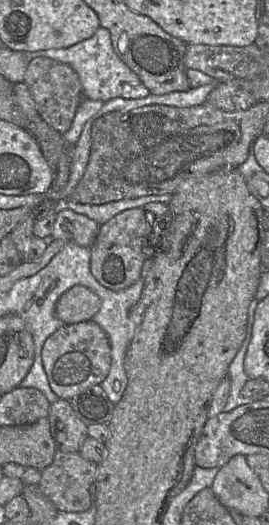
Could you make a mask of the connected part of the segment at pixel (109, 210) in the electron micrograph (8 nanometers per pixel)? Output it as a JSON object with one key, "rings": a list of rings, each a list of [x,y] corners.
{"rings":[[[163,194],[147,195],[136,199],[113,201],[101,205],[89,205],[76,203],[73,201],[66,201],[63,204],[63,207],[71,209],[78,214],[83,214],[88,218],[96,221],[99,225],[102,225],[124,210],[131,208],[141,208],[145,204],[151,202],[162,202],[168,204],[170,199],[171,194]]]}

